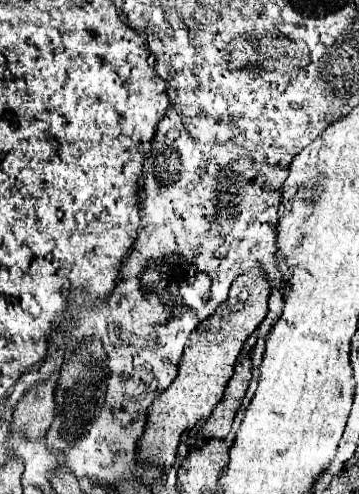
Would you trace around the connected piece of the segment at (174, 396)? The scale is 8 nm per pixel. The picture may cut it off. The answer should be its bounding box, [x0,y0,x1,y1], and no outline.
[138,267,272,469]

